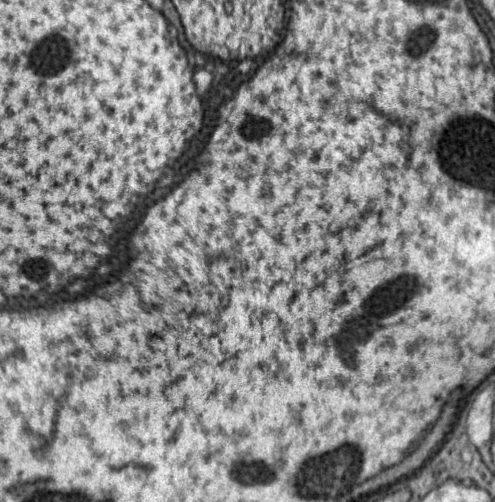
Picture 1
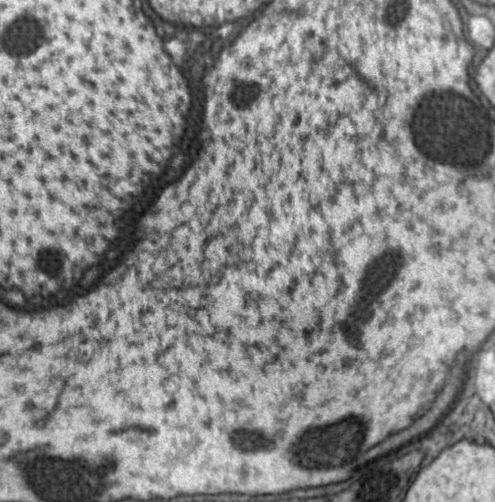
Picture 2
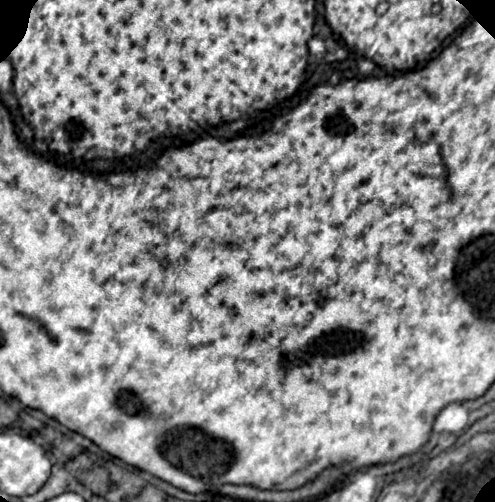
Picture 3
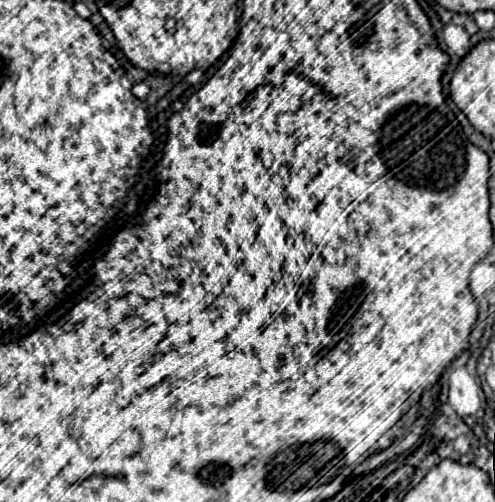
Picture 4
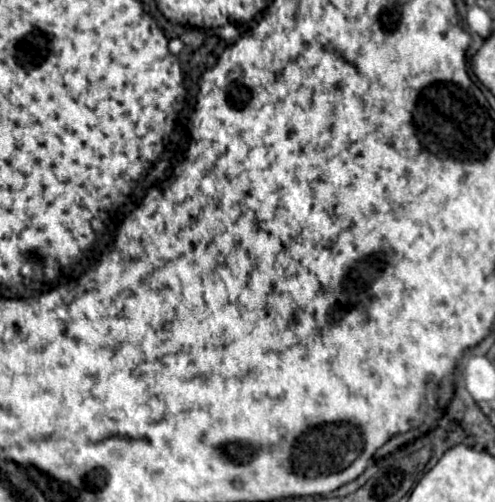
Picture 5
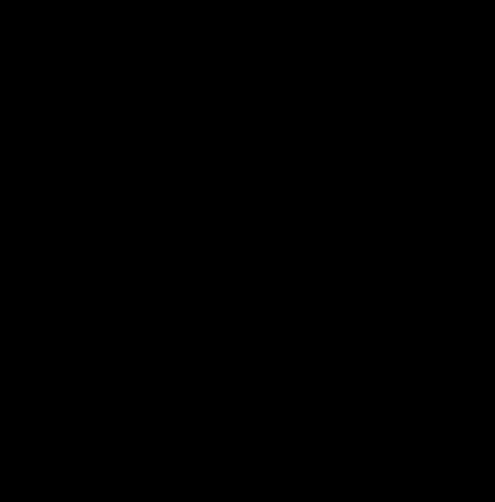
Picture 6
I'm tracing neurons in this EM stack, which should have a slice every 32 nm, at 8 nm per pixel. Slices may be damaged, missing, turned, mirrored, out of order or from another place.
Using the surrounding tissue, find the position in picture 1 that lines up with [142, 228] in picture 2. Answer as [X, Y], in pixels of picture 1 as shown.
[133, 247]

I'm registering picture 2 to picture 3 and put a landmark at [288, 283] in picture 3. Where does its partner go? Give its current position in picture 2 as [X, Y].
[300, 265]

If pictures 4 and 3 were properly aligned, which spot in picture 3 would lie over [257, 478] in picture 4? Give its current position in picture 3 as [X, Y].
[152, 432]

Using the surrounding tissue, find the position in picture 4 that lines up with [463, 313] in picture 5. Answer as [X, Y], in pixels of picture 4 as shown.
[438, 328]

